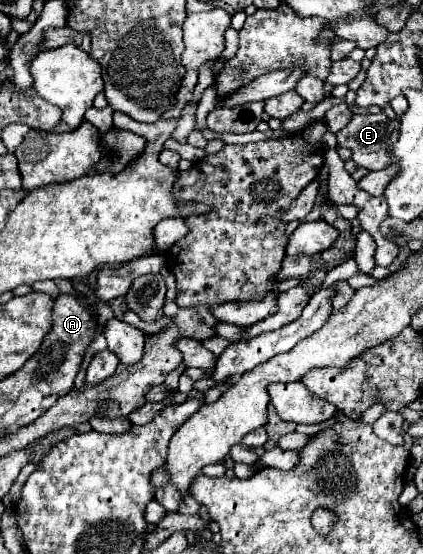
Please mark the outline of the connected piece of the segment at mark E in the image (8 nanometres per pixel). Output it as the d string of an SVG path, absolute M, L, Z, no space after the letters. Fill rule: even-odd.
M354 115L338 133L338 147L350 149L352 161L368 171L390 165L390 147L398 141L398 119L378 115Z

